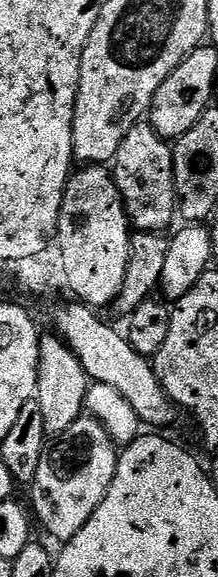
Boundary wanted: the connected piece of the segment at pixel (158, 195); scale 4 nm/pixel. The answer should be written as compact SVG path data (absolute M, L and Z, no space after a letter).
M143 119L124 135L120 151L112 162L114 182L126 208L126 218L135 230L143 233L162 233L176 221L178 192L174 186L174 150L171 142L164 139Z

